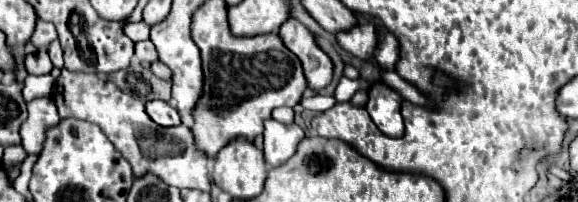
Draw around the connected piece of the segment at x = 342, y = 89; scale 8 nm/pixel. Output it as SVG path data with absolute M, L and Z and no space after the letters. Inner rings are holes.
M342 76L338 86L336 86L336 90L334 90L334 98L338 102L348 102L352 98L352 94L358 92L360 88L368 88L368 82L364 82L364 80L350 80L350 78Z

